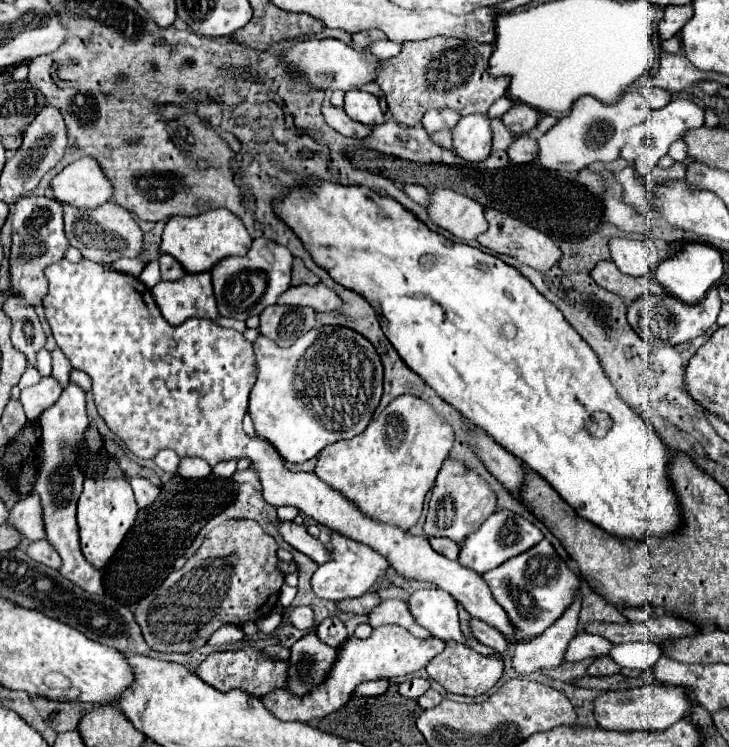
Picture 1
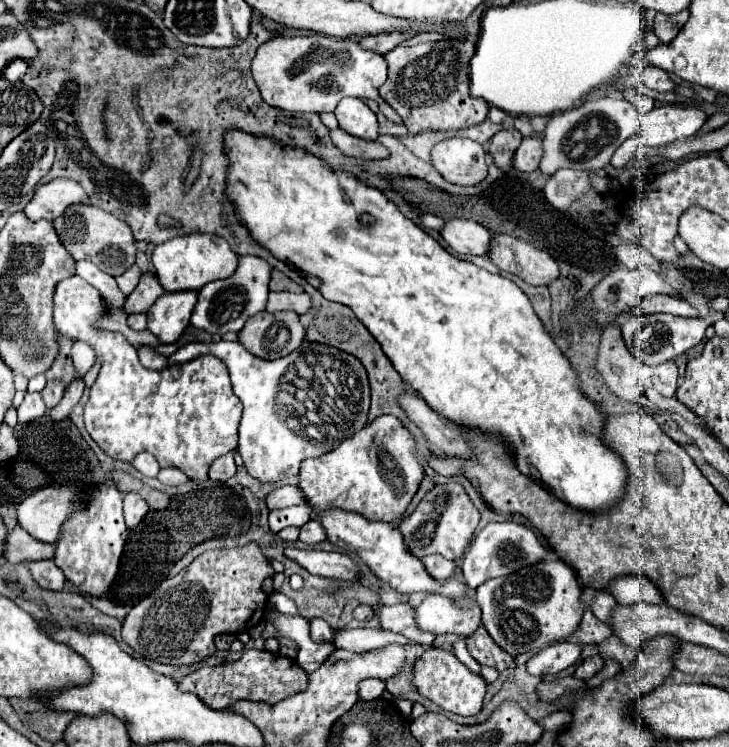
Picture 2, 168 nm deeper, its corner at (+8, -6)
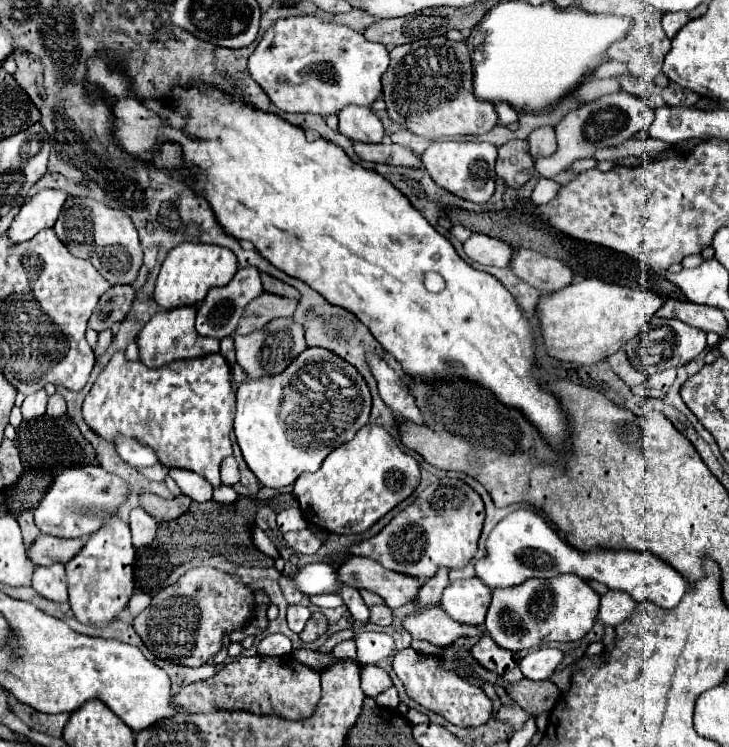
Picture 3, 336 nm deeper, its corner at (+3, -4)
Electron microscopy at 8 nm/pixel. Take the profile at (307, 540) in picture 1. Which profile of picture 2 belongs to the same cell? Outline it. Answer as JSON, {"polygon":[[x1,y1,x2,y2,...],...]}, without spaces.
{"polygon":[[288,545,284,549,284,555,298,565,302,565,308,573,320,575,320,577,330,577,330,579,346,579,352,581,354,577,360,575,358,565,344,553,336,551,316,551,316,549,298,549]]}

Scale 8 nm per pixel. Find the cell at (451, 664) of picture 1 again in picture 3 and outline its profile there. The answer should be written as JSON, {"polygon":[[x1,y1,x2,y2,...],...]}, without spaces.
{"polygon":[[401,649,393,657,393,671,401,679,401,683,407,689,407,695,423,705,425,709,441,715,445,721,457,725,457,727,479,727,491,719,493,705,491,699,483,693,481,687,475,687,455,675,453,671,443,671,437,665,439,661,435,657,421,655,413,649]]}

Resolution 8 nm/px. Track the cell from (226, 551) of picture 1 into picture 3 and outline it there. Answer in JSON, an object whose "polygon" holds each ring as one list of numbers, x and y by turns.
{"polygon":[[197,567,179,577,175,585,159,591,151,605,135,617,133,627,157,659,185,667,201,667,219,653,225,631,231,633,249,621,249,611,253,611,251,589,233,575,211,567]]}

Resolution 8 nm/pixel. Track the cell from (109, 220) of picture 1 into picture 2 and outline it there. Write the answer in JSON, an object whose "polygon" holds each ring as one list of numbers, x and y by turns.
{"polygon":[[72,205,64,211,64,215,54,219,54,227,56,227,56,233,62,241,62,245,76,261,88,259,98,269,102,269,104,273,108,273,112,277,122,275,136,259,136,241,132,237,130,227,122,219,118,219,112,213,106,213,98,207]]}

